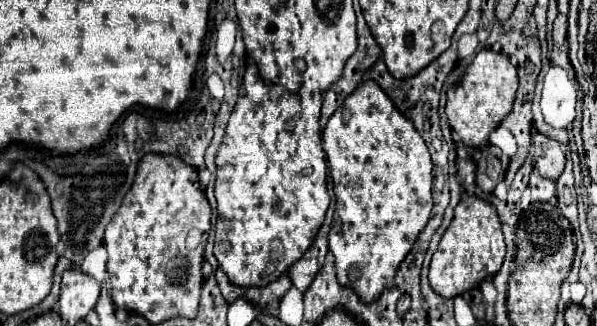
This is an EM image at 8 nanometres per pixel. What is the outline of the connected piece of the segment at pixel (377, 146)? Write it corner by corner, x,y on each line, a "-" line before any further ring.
377,82
359,84
329,118
323,150
337,198
329,232
337,278
341,286
351,286
365,304
371,304
385,288
393,286
395,270
431,218
433,164
429,150

